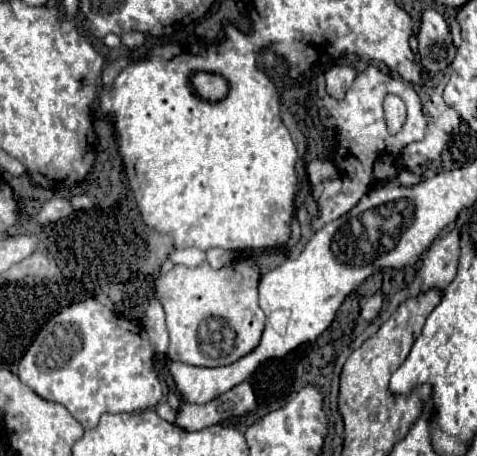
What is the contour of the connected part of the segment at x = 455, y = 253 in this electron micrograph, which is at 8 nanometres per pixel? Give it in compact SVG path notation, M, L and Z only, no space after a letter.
M456 227L448 235L438 237L426 251L426 259L422 259L422 265L418 271L422 279L420 291L448 287L448 283L456 275L458 257L460 257L460 235Z

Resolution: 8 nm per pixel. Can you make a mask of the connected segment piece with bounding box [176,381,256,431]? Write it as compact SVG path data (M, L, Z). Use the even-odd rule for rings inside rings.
M248 381L222 393L206 405L192 405L182 399L182 409L176 415L176 425L186 431L200 431L228 417L244 417L256 409L256 395Z

